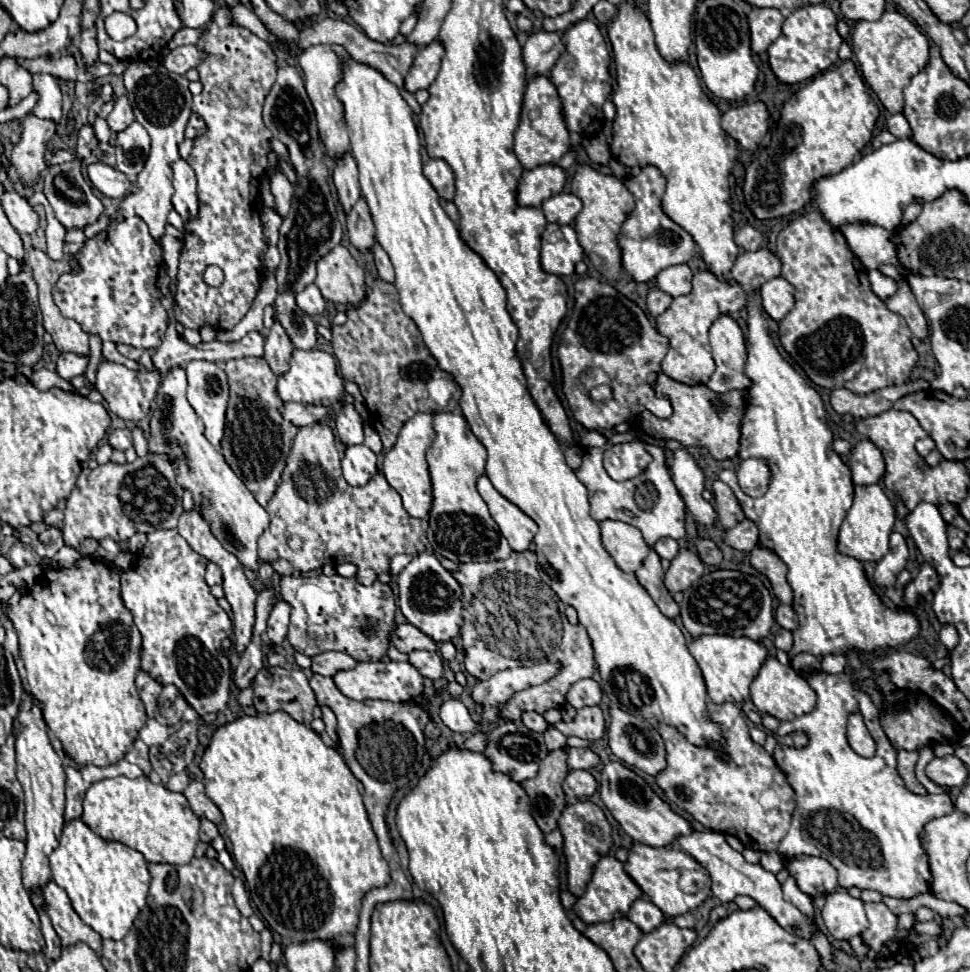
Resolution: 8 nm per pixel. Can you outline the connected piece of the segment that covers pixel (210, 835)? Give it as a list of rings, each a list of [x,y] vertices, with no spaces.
[[[201,818],[201,840],[203,842],[211,842],[213,838],[217,838],[219,836],[219,832],[217,832],[217,826],[211,822],[211,820],[205,820],[205,818]]]

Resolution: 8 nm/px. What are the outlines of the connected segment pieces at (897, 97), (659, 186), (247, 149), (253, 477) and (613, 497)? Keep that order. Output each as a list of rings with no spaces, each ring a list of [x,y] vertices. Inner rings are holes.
[[[883,12],[875,22],[859,20],[849,32],[849,46],[855,54],[857,68],[861,70],[869,88],[879,96],[881,104],[897,114],[903,110],[903,88],[909,84],[909,78],[925,68],[929,60],[929,40],[921,30],[899,12]]]
[[[645,166],[637,176],[631,176],[625,180],[627,190],[635,196],[635,208],[627,216],[621,234],[619,234],[619,246],[621,246],[621,262],[623,270],[635,280],[635,282],[649,282],[653,280],[661,270],[677,264],[687,264],[693,258],[695,240],[679,226],[675,224],[661,208],[661,196],[665,194],[667,180],[655,166]]]
[[[221,6],[213,14],[213,20],[195,46],[205,54],[197,66],[203,92],[193,96],[191,110],[205,120],[207,132],[193,140],[193,150],[187,158],[197,174],[199,214],[195,220],[185,222],[175,316],[187,328],[199,330],[203,324],[209,324],[221,330],[235,328],[259,292],[259,264],[265,256],[267,242],[255,200],[259,196],[259,178],[267,170],[267,154],[273,140],[273,134],[261,118],[261,110],[275,82],[277,56],[265,40],[229,20],[229,6]],[[209,264],[225,272],[219,288],[203,282],[201,272]]]
[[[265,358],[229,360],[225,372],[229,376],[231,390],[227,404],[227,422],[239,442],[225,442],[227,448],[223,454],[231,460],[231,468],[237,468],[233,472],[243,480],[255,500],[261,506],[267,506],[281,478],[297,428],[279,414],[279,406],[283,402],[275,394],[277,376],[271,372]]]
[[[645,442],[645,446],[649,448],[649,454],[653,460],[647,466],[647,470],[633,480],[615,482],[609,478],[609,474],[603,468],[603,462],[601,462],[605,446],[603,448],[585,448],[583,462],[575,470],[575,474],[587,488],[593,520],[601,522],[601,520],[609,518],[609,520],[621,520],[625,524],[631,524],[641,530],[645,542],[653,548],[653,544],[663,536],[669,536],[675,540],[685,538],[685,504],[669,476],[669,470],[665,464],[665,448],[657,446],[657,444],[649,444],[649,442]],[[639,504],[645,504],[645,508],[641,508]]]

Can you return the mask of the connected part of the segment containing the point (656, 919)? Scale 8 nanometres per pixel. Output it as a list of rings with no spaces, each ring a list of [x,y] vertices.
[[[645,896],[637,898],[631,904],[631,908],[627,912],[627,918],[635,926],[639,926],[639,930],[643,930],[643,932],[651,932],[651,930],[655,930],[657,926],[661,926],[665,922],[665,914],[651,900],[647,900]]]

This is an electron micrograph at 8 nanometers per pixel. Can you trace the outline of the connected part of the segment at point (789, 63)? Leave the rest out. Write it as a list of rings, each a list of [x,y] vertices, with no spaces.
[[[811,4],[793,10],[785,22],[781,36],[769,46],[769,66],[781,84],[799,84],[825,72],[837,62],[837,50],[843,44],[837,32],[837,14],[823,4]]]

